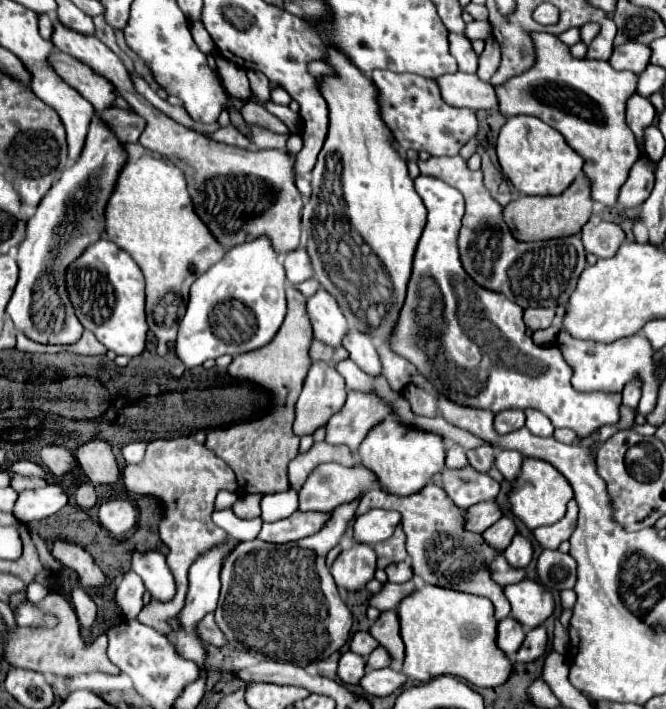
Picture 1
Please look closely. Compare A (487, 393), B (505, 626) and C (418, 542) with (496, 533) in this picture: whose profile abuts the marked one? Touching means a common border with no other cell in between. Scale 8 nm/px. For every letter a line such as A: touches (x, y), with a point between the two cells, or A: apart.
A: apart
B: apart
C: touches (489, 543)

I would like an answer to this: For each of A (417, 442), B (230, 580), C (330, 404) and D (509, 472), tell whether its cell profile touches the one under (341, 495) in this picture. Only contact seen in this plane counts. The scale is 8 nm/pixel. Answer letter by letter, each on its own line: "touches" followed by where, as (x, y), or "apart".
A: touches (369, 472)
B: touches (345, 503)
C: apart
D: apart

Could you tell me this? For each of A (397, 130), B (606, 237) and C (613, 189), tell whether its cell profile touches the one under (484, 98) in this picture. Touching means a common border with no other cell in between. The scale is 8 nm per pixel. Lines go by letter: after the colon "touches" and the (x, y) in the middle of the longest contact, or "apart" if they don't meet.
A: touches (449, 103)
B: apart
C: touches (496, 96)

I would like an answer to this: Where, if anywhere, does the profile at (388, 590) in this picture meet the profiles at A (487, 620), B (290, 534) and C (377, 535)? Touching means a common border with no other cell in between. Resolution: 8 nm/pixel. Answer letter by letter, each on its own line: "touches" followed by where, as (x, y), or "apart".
A: touches (406, 597)
B: apart
C: apart

